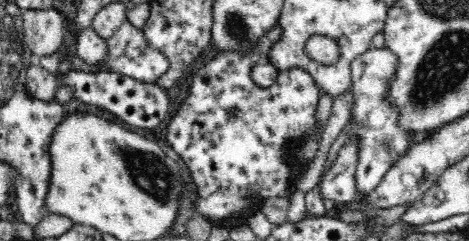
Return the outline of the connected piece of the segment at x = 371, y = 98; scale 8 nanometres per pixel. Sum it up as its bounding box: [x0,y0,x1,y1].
[345,48,428,194]

